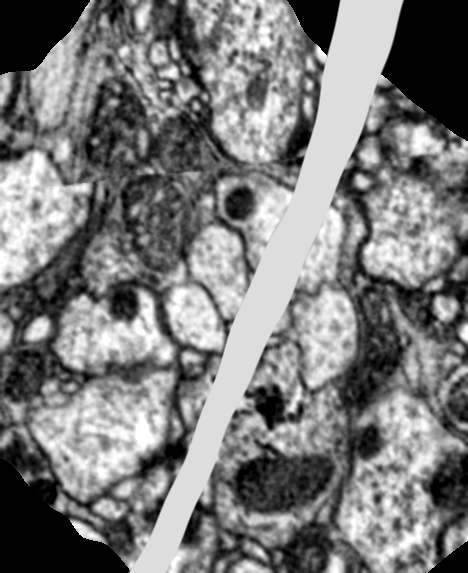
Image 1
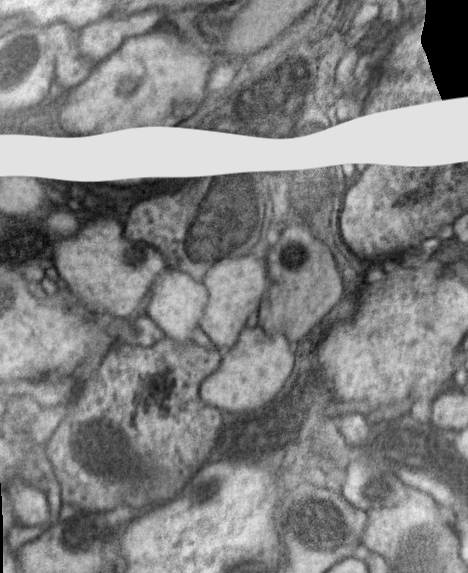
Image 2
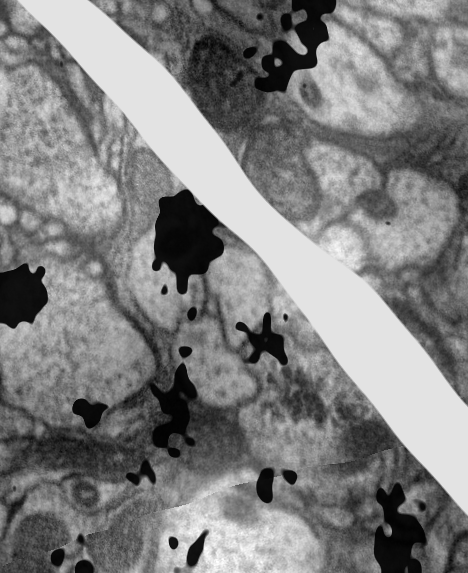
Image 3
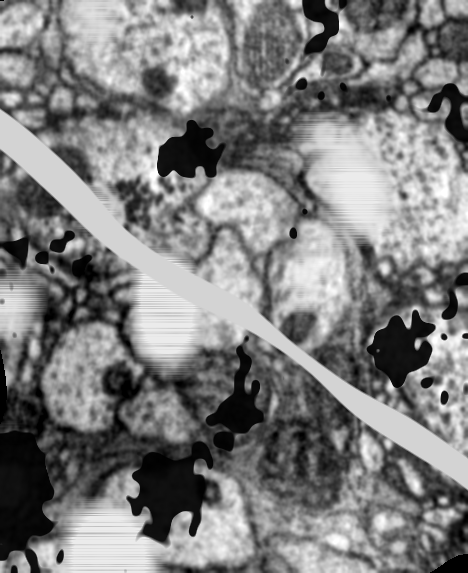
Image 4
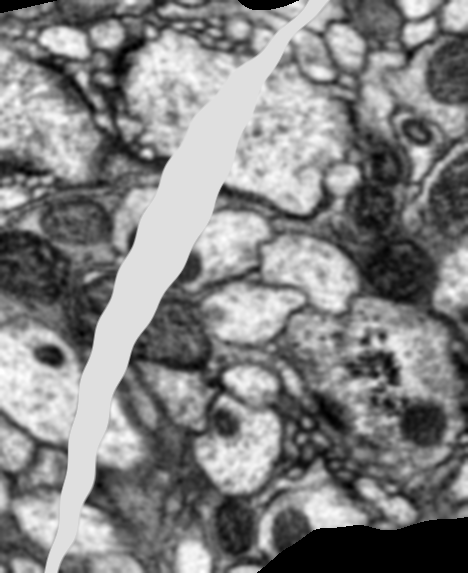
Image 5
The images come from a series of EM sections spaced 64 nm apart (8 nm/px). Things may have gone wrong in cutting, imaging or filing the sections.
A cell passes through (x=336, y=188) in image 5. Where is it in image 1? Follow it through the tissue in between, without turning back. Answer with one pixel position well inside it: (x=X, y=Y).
(x=448, y=308)

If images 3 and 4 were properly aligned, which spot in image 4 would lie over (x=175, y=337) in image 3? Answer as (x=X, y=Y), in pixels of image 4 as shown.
(x=296, y=214)

